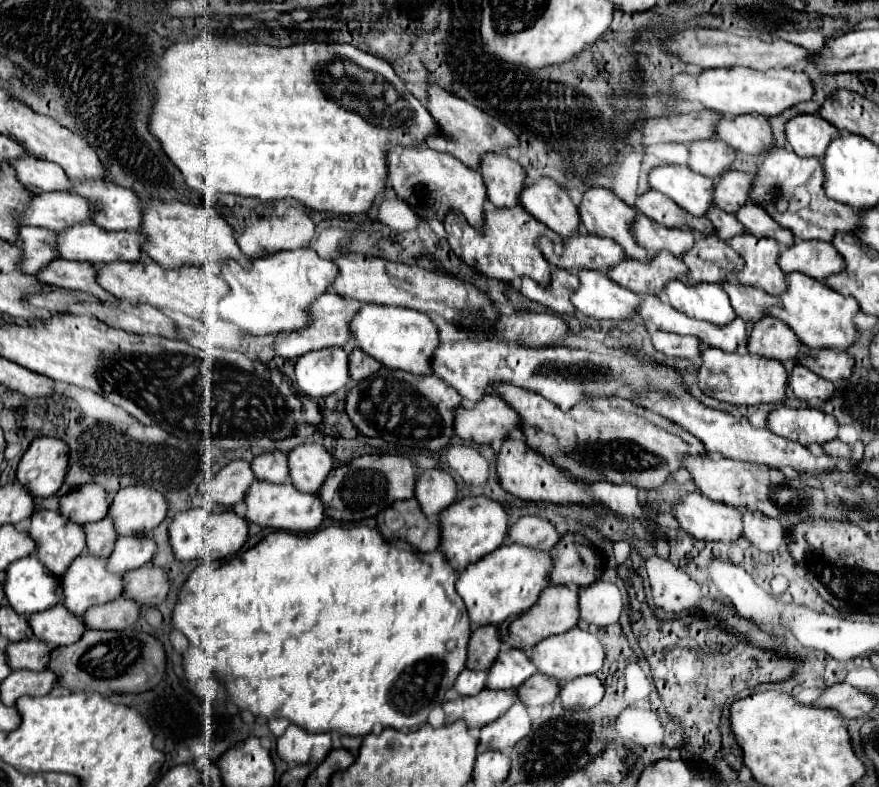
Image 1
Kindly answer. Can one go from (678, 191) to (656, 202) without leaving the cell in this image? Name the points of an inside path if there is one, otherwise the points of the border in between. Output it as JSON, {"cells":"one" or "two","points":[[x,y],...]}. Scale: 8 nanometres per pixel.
{"cells":"two","points":[[651,189],[668,195],[681,209],[684,209],[691,215],[706,216]]}

